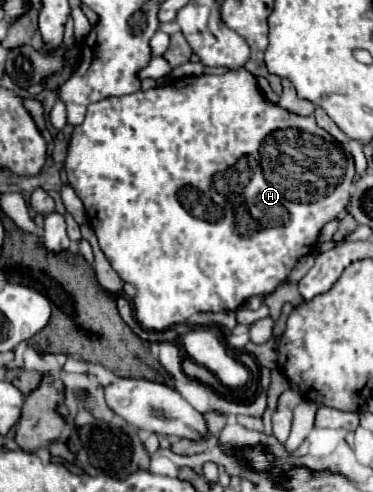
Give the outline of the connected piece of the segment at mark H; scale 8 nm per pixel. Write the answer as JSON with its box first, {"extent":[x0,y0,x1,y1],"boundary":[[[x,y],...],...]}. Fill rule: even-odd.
{"extent":[65,67,353,331],"boundary":[[[243,67],[231,69],[223,75],[199,75],[199,77],[175,79],[175,81],[169,81],[167,85],[161,85],[149,91],[135,91],[131,95],[107,97],[103,101],[91,103],[87,109],[85,121],[77,125],[73,131],[71,147],[65,159],[69,183],[73,185],[75,193],[85,205],[85,213],[91,227],[95,229],[99,247],[109,259],[111,267],[117,271],[117,275],[137,289],[137,295],[133,297],[135,317],[141,323],[141,327],[149,331],[165,331],[171,325],[185,323],[193,313],[235,311],[237,307],[247,303],[247,299],[255,295],[269,295],[271,291],[275,291],[287,279],[297,259],[313,251],[313,247],[317,245],[321,227],[345,211],[345,205],[349,201],[349,187],[353,179],[353,171],[349,171],[347,165],[349,165],[349,159],[343,153],[343,149],[339,149],[339,145],[327,131],[317,127],[313,117],[301,117],[275,103],[269,103],[261,95],[255,77]],[[267,135],[269,135],[269,173],[265,173],[265,167],[263,167],[265,165],[263,147],[265,147]],[[239,159],[241,159],[241,169],[233,171],[233,177],[231,177],[229,169],[235,163],[239,163]]]}

